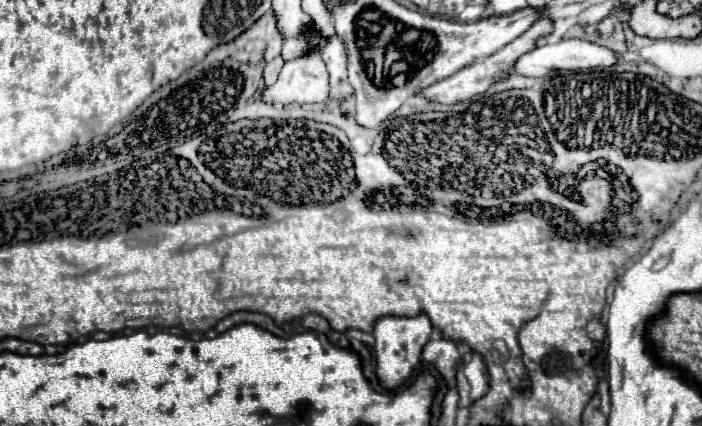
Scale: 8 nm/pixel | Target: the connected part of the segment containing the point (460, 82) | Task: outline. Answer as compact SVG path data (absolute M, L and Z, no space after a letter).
M540 19L526 33L522 33L518 39L514 39L510 45L506 45L500 51L496 51L494 55L490 55L490 57L486 57L482 61L476 61L476 63L460 69L458 73L430 85L428 89L422 91L422 95L432 99L432 101L438 101L438 103L460 103L464 99L472 99L474 95L484 95L490 85L494 85L498 81L504 81L510 73L514 73L514 65L524 55L524 51L532 51L538 45L540 39L546 39L550 35L552 35L552 21L550 19Z

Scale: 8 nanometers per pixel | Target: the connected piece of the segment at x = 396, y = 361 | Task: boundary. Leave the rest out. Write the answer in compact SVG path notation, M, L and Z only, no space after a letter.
M426 315L418 317L382 317L374 323L372 331L376 343L374 343L374 353L376 353L376 375L380 385L386 391L392 391L406 383L406 379L412 375L414 367L420 363L420 355L424 345L430 341L432 335L432 323Z

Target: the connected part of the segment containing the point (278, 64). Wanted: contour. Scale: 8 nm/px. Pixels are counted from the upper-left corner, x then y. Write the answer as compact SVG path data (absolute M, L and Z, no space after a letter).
M276 57L270 63L266 63L266 67L264 67L264 81L266 81L266 85L272 85L278 79L278 73L282 71L282 65L284 65L282 57Z

